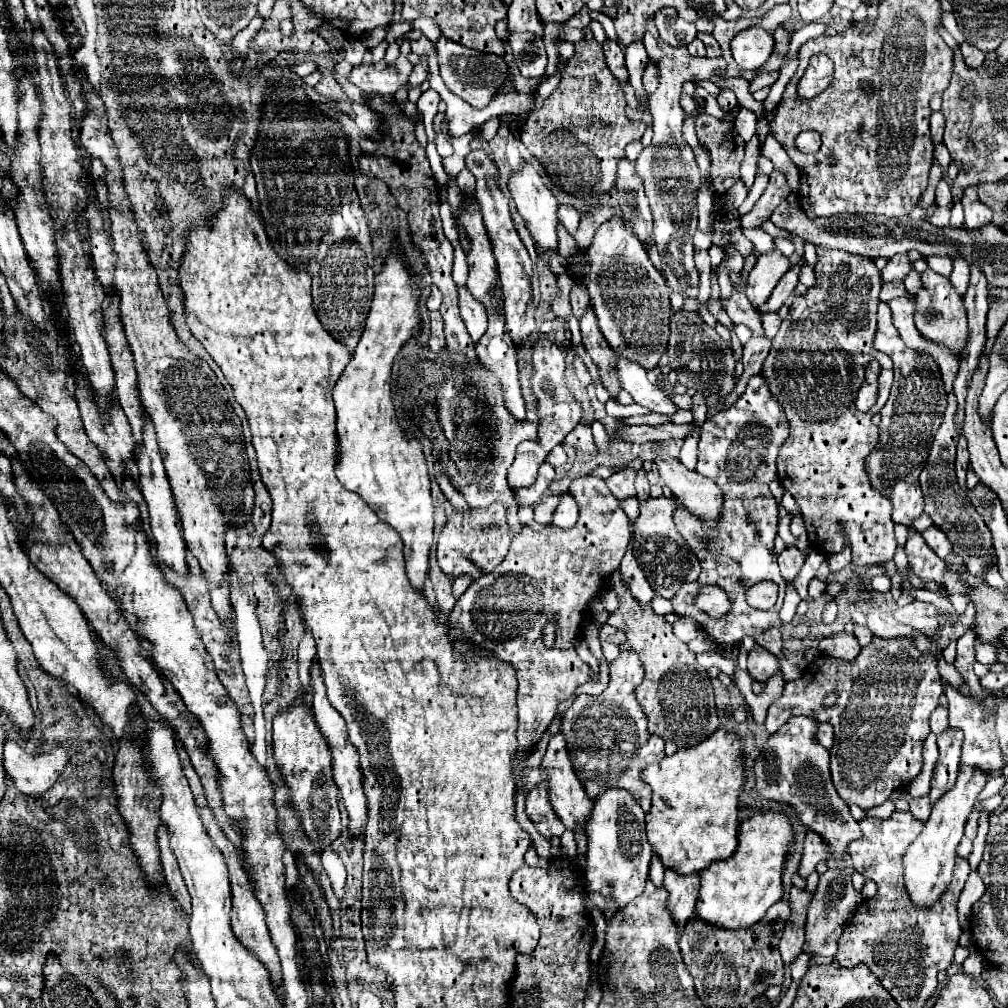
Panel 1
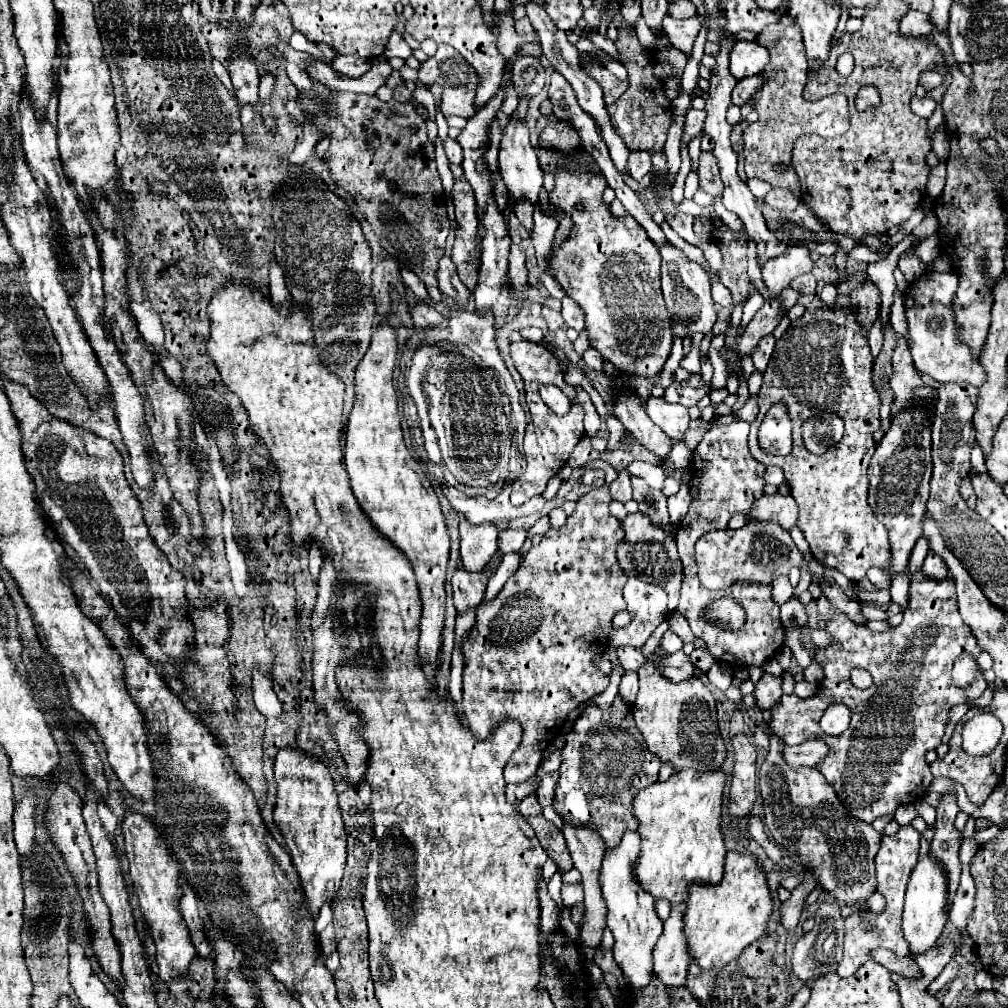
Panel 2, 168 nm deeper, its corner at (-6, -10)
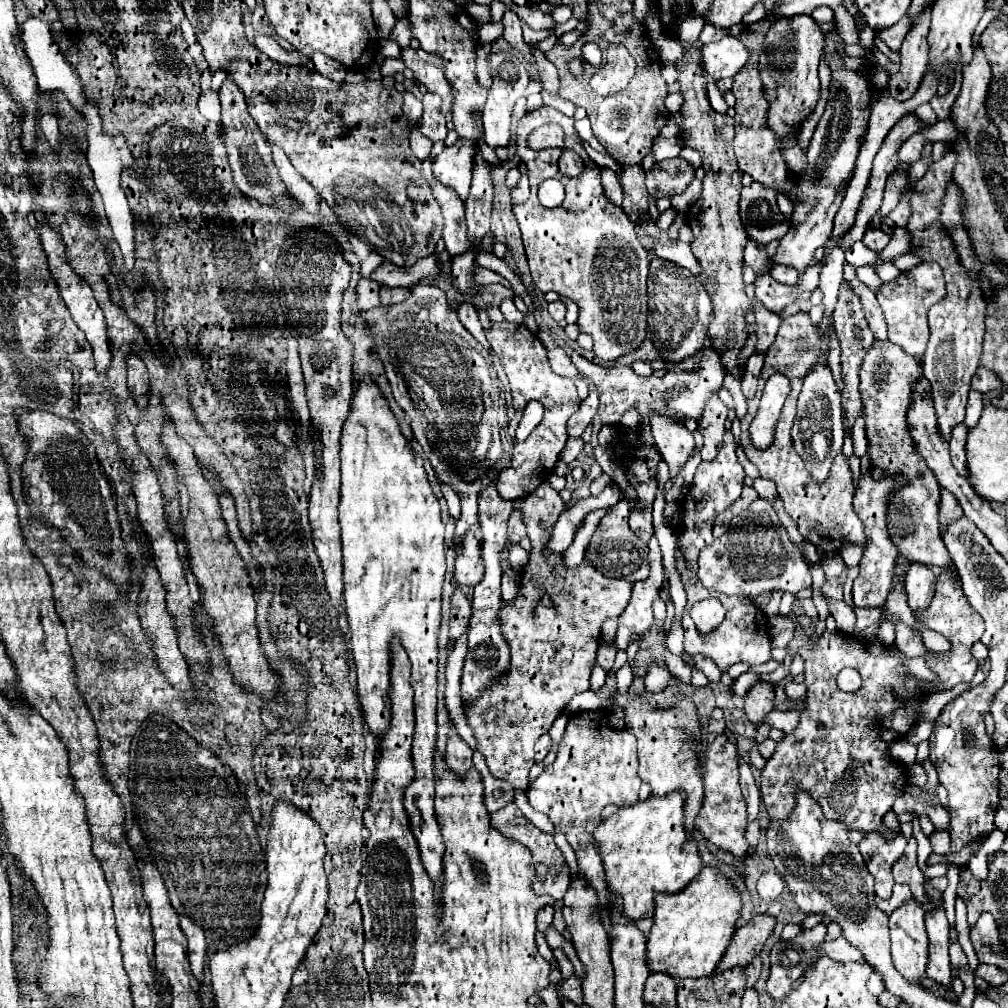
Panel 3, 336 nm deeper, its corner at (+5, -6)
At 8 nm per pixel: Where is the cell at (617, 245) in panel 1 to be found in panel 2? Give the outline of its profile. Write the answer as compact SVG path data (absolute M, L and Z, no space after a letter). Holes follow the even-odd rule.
M579 160L577 166L565 166L555 174L555 190L549 200L569 214L575 222L569 238L553 250L549 260L549 272L563 286L565 294L571 296L585 310L585 326L591 336L591 346L601 352L615 368L621 368L633 376L657 376L669 358L673 344L673 324L667 312L661 288L659 288L659 268L661 256L647 232L635 222L635 218L613 218L609 204L603 202L603 190L607 188L605 178L587 176L593 164ZM567 170L575 170L575 174Z

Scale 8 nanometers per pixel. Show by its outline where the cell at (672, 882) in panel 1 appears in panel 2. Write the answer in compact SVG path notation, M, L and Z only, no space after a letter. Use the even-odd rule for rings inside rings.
M683 904L671 906L671 914L663 924L663 934L655 944L653 966L665 988L685 986L691 958L687 956L687 936L683 936Z

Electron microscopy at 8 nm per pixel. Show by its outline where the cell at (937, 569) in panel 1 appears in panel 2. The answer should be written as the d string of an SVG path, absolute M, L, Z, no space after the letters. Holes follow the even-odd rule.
M921 570L911 578L909 604L899 626L885 632L871 632L851 622L845 614L835 614L825 630L835 636L837 644L815 652L815 660L825 670L817 694L807 700L797 694L783 694L779 704L771 708L769 726L785 744L801 744L823 734L819 718L829 704L847 704L853 712L851 724L841 736L827 736L829 756L817 768L833 784L843 806L855 818L871 824L883 814L895 814L901 804L921 800L929 790L933 774L925 754L941 744L949 708L975 702L987 688L981 672L969 688L957 688L951 680L953 662L963 652L977 658L981 648L971 628L959 616L953 580L931 580ZM853 668L871 672L873 684L867 690L857 690L849 682ZM829 686L837 694L829 694Z

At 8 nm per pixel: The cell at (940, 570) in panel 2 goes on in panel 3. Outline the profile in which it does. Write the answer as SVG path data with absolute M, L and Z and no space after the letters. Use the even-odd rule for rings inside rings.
M914 562L912 568L908 570L904 586L908 594L908 606L912 608L914 614L920 614L924 608L928 608L934 596L934 586L936 586L936 576L932 574L932 570L924 564Z

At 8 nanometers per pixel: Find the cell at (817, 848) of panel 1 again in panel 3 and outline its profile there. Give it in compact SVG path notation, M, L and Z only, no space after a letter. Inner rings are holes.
M758 914L746 926L738 928L732 934L732 940L728 944L728 952L724 952L724 960L720 960L720 964L716 966L718 970L714 974L726 972L728 968L734 968L734 966L746 968L748 964L752 964L752 960L760 954L764 942L772 934L774 926L776 926L774 916Z

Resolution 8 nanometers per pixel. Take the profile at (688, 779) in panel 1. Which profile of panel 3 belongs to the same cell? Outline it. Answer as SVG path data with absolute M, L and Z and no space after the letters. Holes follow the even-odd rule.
M680 790L670 792L666 796L650 796L644 802L620 808L618 814L612 814L594 830L594 842L598 844L608 890L612 896L622 896L622 914L632 922L652 916L652 902L656 894L680 892L702 870L702 860L696 850L696 842L690 840L684 830L684 800L686 796Z

